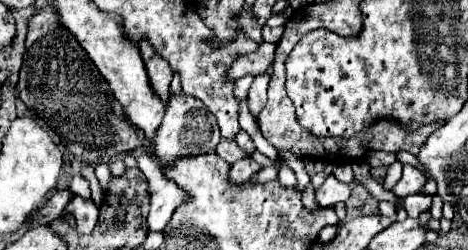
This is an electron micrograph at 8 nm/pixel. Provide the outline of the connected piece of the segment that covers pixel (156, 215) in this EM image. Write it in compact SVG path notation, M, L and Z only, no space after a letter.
M142 153L138 157L138 169L146 175L150 185L150 195L152 195L150 213L148 213L148 229L162 231L166 223L170 221L174 209L180 203L188 201L188 195L182 193L182 189L176 183L164 177L160 165L154 159L150 159L148 153Z

